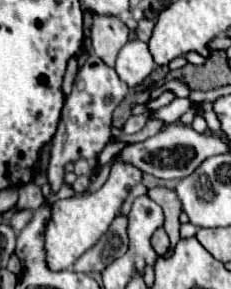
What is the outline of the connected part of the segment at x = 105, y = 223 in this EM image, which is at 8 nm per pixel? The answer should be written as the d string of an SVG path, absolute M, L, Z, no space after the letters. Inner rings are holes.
M111 163L111 175L105 181L105 185L89 195L83 197L69 197L69 199L61 199L55 201L55 205L51 207L51 219L49 225L45 225L45 263L51 271L65 271L71 269L73 263L79 259L79 255L83 255L81 251L77 253L77 249L89 249L97 243L97 239L109 229L111 221L115 219L115 215L119 213L127 193L131 191L133 185L137 185L141 181L141 171L137 167L131 167L129 163Z

